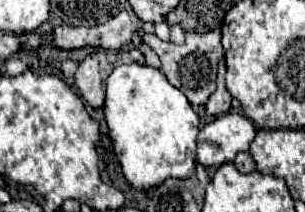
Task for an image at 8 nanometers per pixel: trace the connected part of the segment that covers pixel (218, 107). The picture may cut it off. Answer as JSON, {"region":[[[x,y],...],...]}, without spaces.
{"region":[[[220,62],[218,78],[216,78],[216,90],[208,98],[208,104],[206,104],[206,114],[210,114],[210,116],[222,116],[222,114],[226,114],[230,110],[232,96],[224,86],[224,74],[226,74],[226,64]]]}

